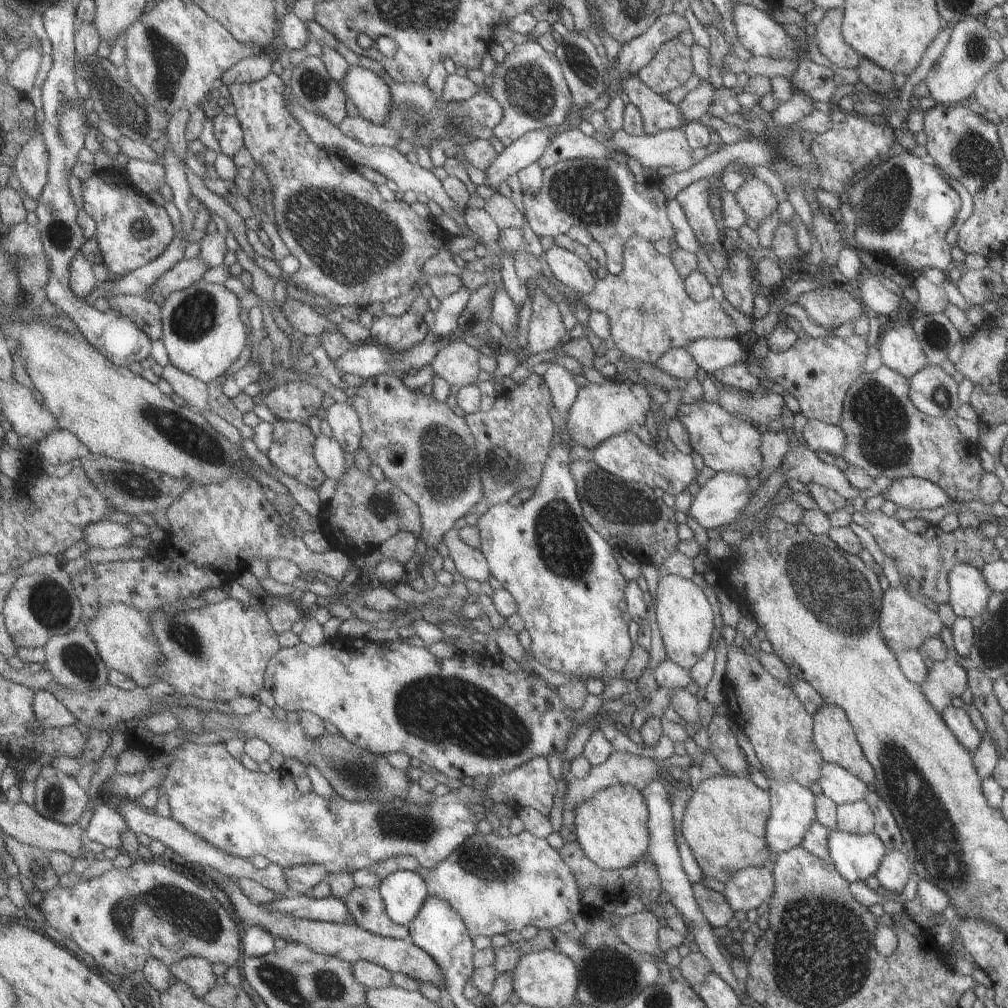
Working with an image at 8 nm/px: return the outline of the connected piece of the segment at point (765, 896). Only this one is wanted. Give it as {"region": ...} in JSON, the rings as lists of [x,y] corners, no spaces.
{"region":[[[773,862],[760,867],[743,868],[726,880],[723,895],[735,912],[758,908],[774,894]]]}

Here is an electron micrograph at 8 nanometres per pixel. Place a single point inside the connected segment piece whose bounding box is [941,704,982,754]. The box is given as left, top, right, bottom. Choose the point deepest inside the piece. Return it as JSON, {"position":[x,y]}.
{"position":[957,720]}

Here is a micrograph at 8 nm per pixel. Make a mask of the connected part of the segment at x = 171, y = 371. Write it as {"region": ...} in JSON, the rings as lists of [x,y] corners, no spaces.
{"region":[[[170,363],[164,368],[162,378],[166,379],[173,390],[194,410],[214,411],[211,405],[210,385]]]}

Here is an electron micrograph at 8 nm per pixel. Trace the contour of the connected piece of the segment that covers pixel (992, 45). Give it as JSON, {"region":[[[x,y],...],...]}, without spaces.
{"region":[[[966,17],[958,21],[944,51],[932,66],[925,83],[936,103],[956,105],[968,102],[978,82],[1003,60],[1001,34],[988,29],[978,18]]]}

